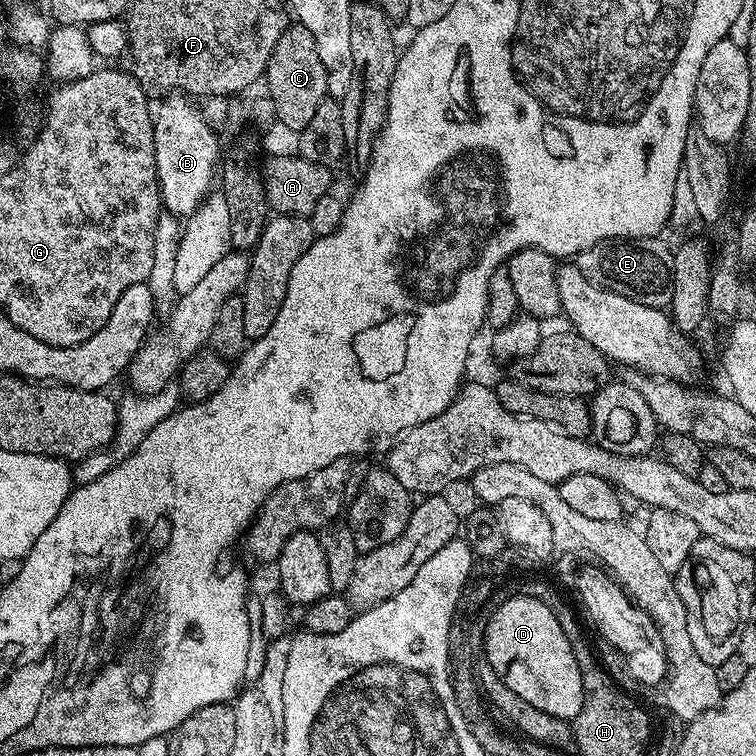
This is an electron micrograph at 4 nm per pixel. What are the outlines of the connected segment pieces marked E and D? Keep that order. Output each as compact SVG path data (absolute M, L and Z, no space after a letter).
M660 238L642 240L603 240L586 250L582 250L574 258L574 262L598 286L606 290L614 290L614 294L622 294L642 306L667 309L672 303L672 254L673 249L667 248Z
M514 595L513 604L500 604L500 612L493 614L493 629L490 638L490 654L493 655L493 665L499 669L500 675L508 680L516 692L525 695L527 700L541 703L547 708L547 713L557 721L575 721L582 710L584 691L582 690L582 670L578 670L578 658L574 658L574 650L570 650L570 641L566 639L558 618L554 618L554 610L546 602L533 596Z

